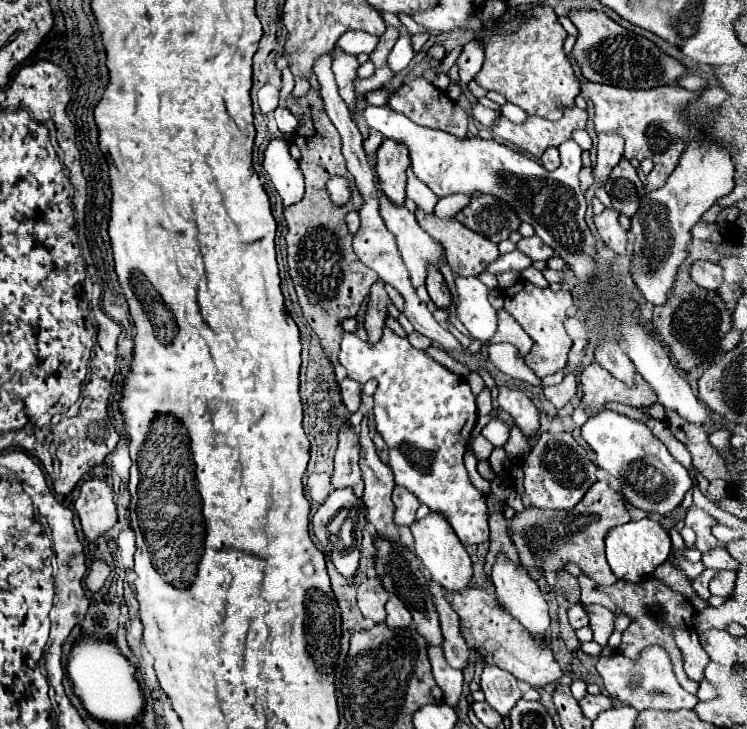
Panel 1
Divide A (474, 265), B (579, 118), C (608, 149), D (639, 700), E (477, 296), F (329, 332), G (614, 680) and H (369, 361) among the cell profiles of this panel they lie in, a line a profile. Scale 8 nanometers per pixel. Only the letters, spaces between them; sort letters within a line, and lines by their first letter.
A
B
C
D G
E
F
H

